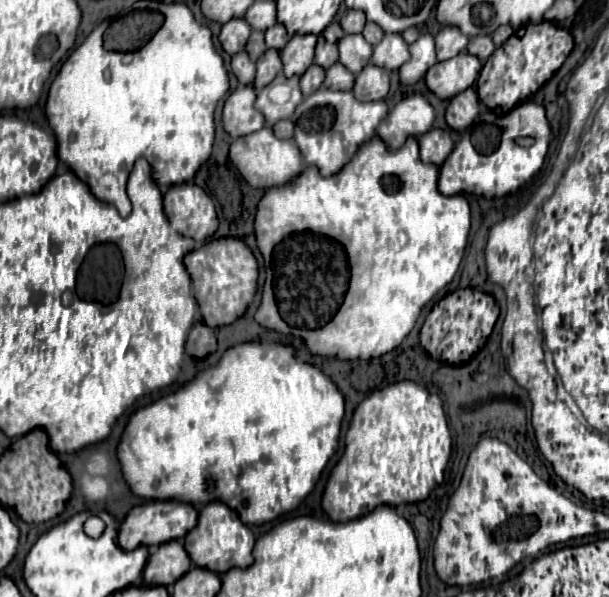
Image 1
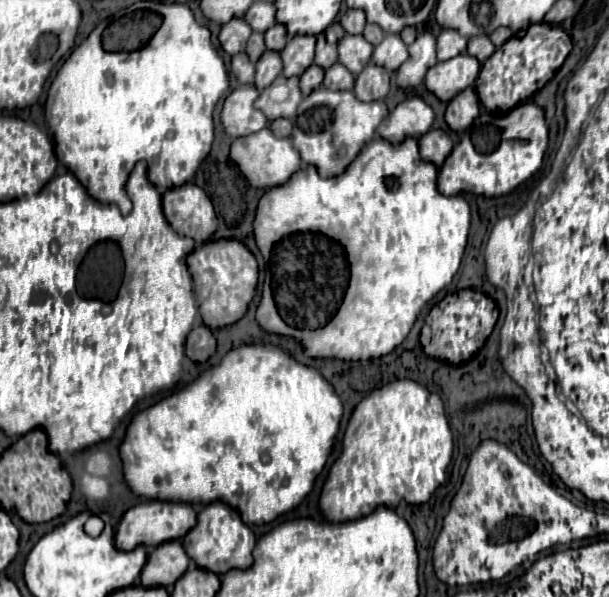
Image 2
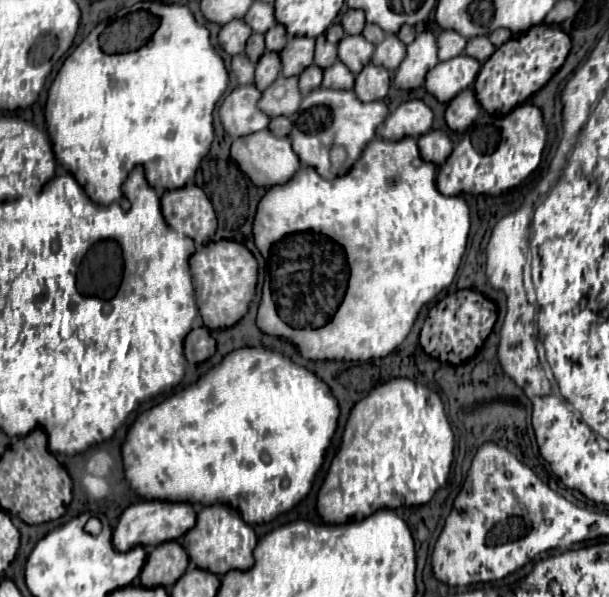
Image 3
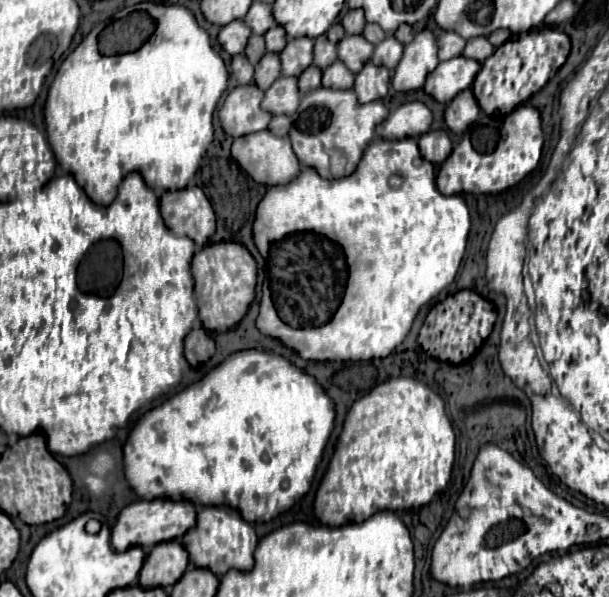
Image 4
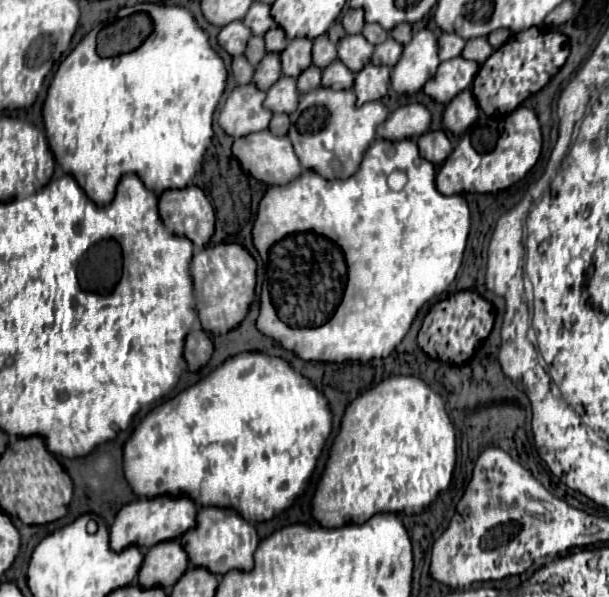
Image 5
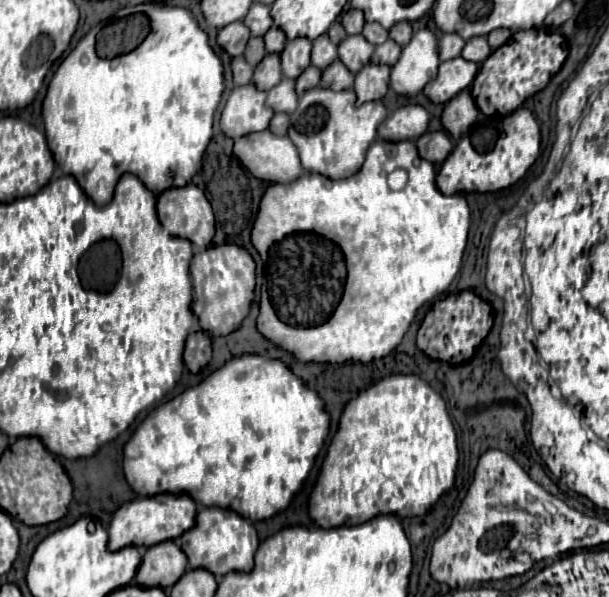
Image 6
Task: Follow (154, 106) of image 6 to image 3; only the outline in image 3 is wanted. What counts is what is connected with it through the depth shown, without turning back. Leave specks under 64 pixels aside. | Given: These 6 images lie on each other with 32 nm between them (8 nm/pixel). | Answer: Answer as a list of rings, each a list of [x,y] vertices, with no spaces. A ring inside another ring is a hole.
[[[140,2],[136,8],[144,8],[160,18],[160,26],[152,38],[136,52],[110,56],[100,50],[99,36],[106,26],[99,23],[64,60],[48,90],[44,110],[56,160],[78,180],[96,204],[104,206],[120,200],[120,186],[136,166],[144,168],[148,184],[156,190],[184,188],[210,150],[214,140],[212,112],[228,88],[224,60],[212,48],[208,30],[196,24],[194,14],[186,6]]]

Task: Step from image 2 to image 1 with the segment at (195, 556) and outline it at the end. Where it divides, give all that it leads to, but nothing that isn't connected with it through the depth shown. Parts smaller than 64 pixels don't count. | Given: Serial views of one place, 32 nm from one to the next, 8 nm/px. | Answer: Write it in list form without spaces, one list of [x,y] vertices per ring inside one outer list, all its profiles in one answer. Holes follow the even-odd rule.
[[[210,502],[202,508],[198,524],[184,538],[184,548],[196,566],[216,574],[224,574],[230,568],[248,568],[254,562],[252,530],[246,524],[242,524],[242,520],[238,520],[238,514],[222,502]]]

